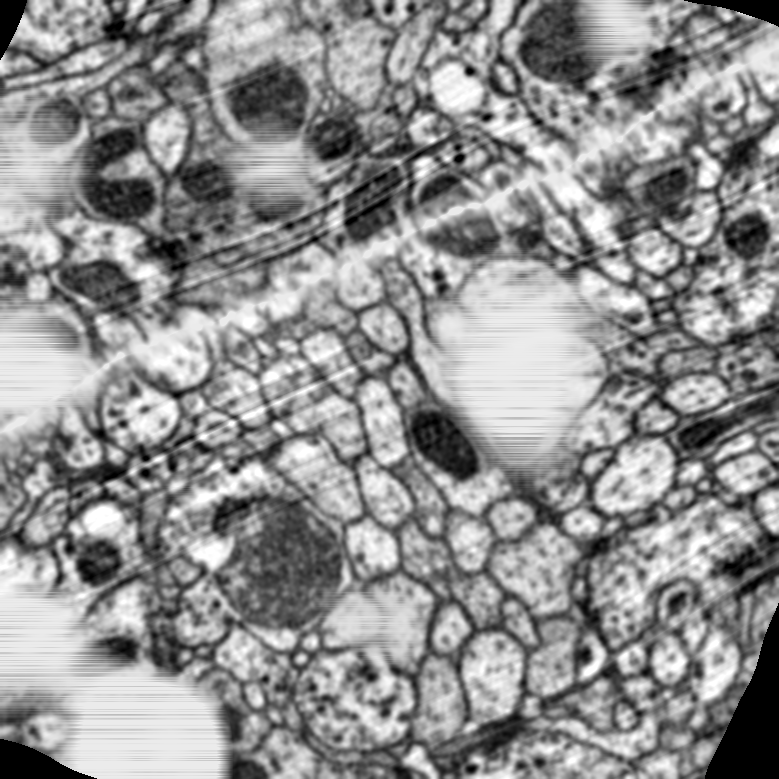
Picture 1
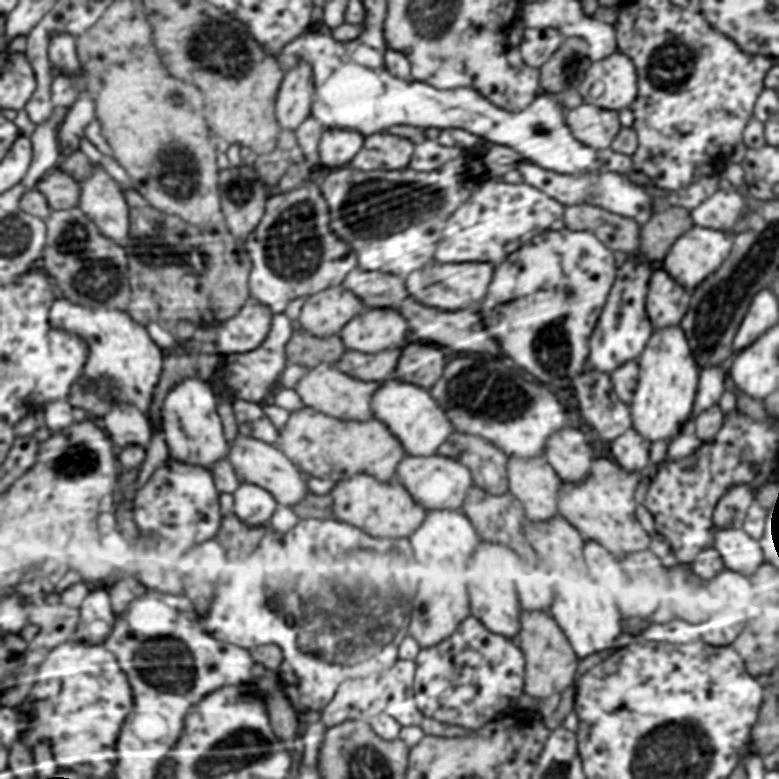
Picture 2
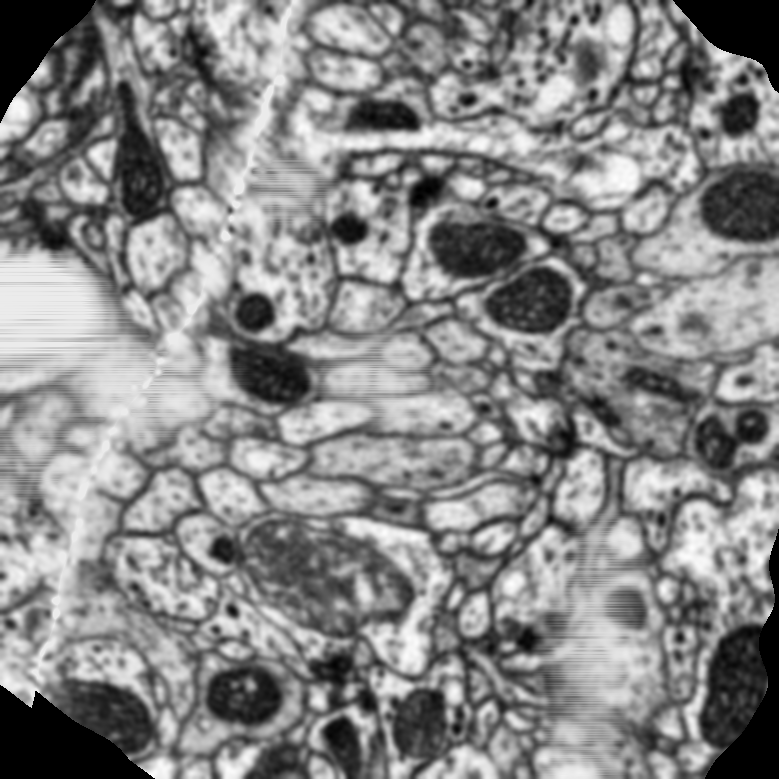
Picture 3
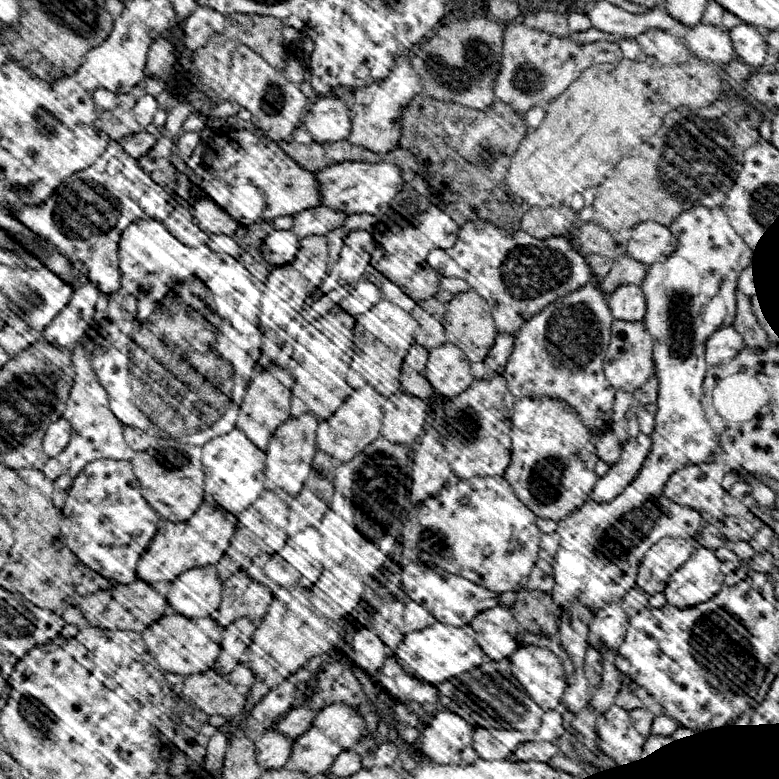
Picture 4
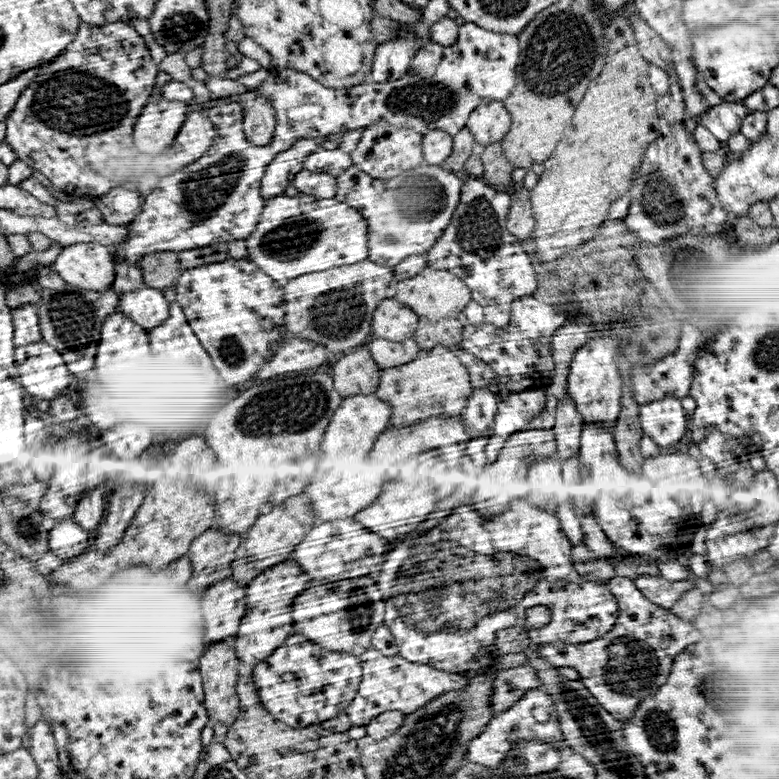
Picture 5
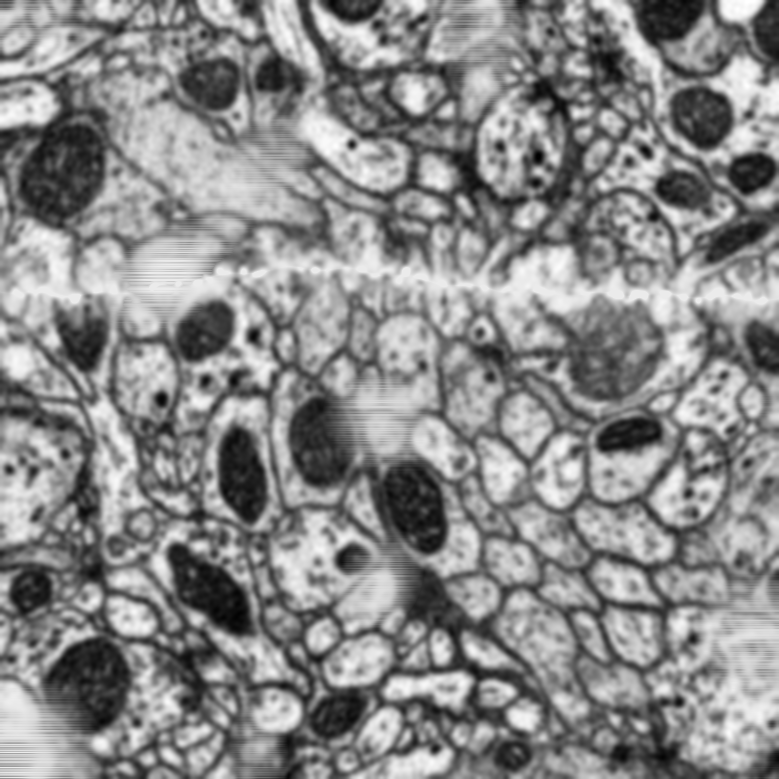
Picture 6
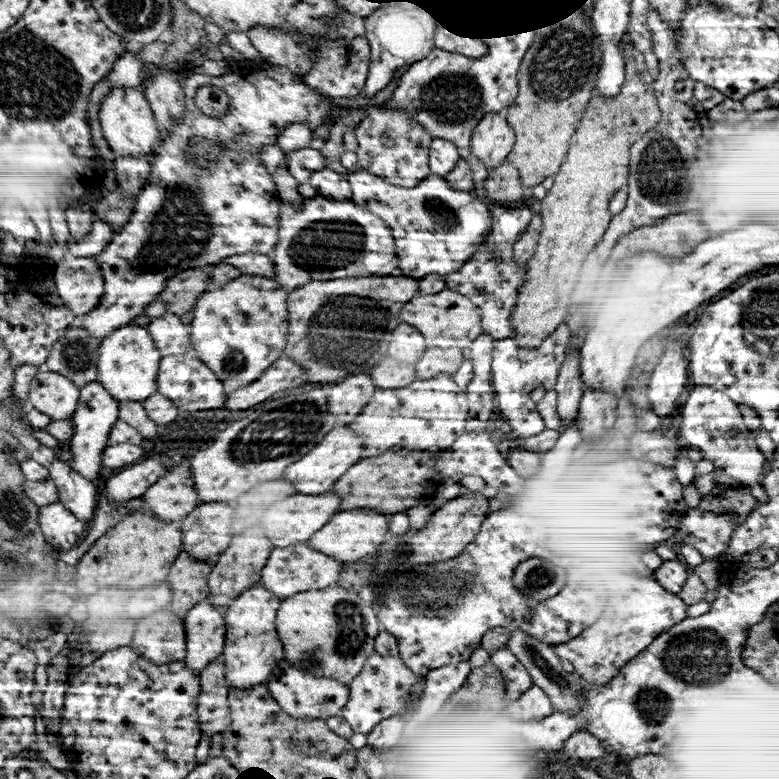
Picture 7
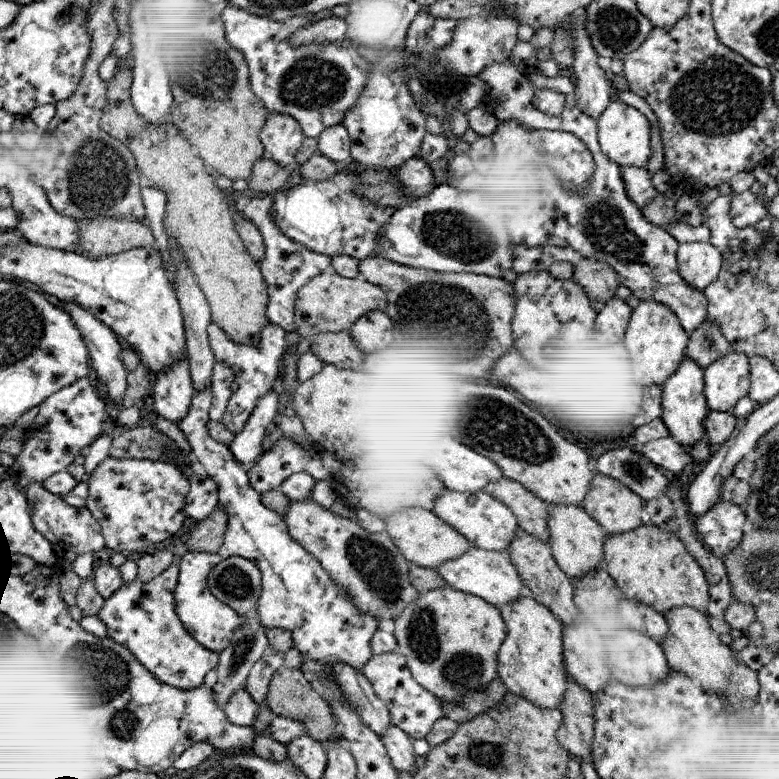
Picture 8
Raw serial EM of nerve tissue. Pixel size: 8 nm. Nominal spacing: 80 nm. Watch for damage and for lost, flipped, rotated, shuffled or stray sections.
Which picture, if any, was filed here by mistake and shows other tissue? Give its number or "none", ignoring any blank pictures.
none

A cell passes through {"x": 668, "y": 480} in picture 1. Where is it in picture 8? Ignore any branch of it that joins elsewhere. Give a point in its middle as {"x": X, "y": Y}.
{"x": 654, "y": 342}

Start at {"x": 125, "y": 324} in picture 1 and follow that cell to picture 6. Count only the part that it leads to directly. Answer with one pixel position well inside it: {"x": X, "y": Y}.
{"x": 421, "y": 91}

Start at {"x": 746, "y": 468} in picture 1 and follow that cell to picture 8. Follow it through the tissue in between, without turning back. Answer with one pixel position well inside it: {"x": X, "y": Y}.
{"x": 725, "y": 383}

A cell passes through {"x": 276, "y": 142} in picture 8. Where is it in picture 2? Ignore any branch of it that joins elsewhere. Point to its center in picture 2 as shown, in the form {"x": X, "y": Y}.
{"x": 294, "y": 98}

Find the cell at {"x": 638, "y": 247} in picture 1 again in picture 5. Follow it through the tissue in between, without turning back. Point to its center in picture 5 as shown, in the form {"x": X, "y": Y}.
{"x": 195, "y": 142}

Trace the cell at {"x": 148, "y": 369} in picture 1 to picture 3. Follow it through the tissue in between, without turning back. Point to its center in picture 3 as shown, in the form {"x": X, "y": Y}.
{"x": 579, "y": 498}

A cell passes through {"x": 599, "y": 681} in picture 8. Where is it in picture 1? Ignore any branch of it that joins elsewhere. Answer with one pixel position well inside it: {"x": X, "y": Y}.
{"x": 449, "y": 627}

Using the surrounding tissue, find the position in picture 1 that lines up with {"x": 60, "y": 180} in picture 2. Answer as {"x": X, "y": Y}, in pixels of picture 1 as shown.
{"x": 134, "y": 86}

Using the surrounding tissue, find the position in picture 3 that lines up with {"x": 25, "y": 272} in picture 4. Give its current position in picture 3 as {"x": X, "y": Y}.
{"x": 358, "y": 752}

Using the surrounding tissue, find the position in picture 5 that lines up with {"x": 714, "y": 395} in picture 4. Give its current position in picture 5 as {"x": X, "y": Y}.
{"x": 345, "y": 79}

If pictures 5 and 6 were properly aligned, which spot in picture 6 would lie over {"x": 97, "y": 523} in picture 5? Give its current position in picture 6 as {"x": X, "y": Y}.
{"x": 518, "y": 686}

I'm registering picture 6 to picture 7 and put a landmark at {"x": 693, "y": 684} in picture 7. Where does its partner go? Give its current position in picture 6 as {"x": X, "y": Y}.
{"x": 728, "y": 129}

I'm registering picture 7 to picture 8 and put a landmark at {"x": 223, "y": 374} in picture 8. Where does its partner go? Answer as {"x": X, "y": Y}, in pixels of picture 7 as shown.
{"x": 548, "y": 384}

